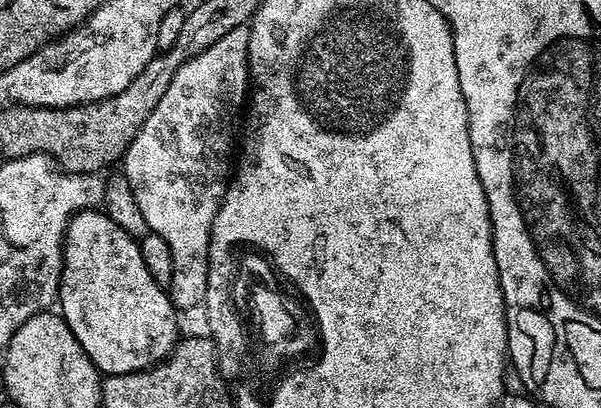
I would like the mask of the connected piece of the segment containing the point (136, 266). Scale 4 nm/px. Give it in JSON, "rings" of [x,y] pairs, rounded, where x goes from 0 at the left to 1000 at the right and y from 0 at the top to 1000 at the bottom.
{"rings":[[[138,515],[113,547],[97,757],[116,811],[123,811],[136,860],[173,919],[255,902],[296,843],[296,767],[285,725],[243,664],[228,583],[203,566],[171,517]]]}

